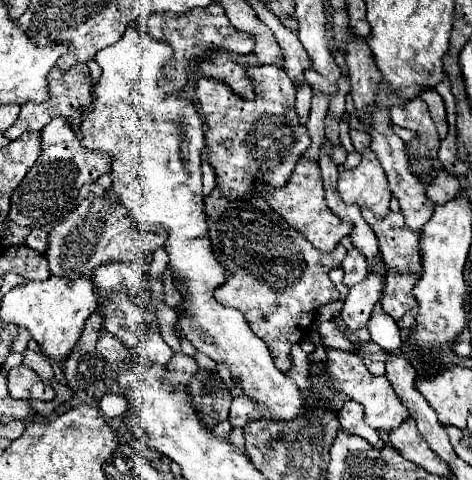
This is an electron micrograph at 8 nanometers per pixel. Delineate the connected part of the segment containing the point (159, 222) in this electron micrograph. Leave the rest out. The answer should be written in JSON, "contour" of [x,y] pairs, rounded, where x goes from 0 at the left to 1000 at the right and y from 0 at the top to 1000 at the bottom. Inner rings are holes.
{"contour":[[[292,52],[271,56],[267,69],[254,77],[248,90],[233,94],[233,98],[212,102],[212,106],[203,110],[203,131],[216,140],[216,160],[212,160],[212,169],[203,173],[203,210],[199,210],[199,219],[191,219],[191,223],[182,227],[182,244],[178,244],[174,265],[169,265],[169,273],[174,273],[174,306],[195,310],[195,315],[216,315],[216,319],[225,319],[225,323],[237,331],[237,340],[233,340],[237,394],[242,394],[242,402],[254,410],[258,427],[263,427],[263,431],[275,440],[275,448],[284,452],[280,469],[284,469],[288,477],[297,477],[297,481],[326,481],[326,485],[343,477],[343,481],[352,481],[352,490],[356,490],[356,498],[352,498],[352,506],[347,506],[347,523],[356,527],[356,556],[360,556],[360,565],[364,565],[364,585],[369,585],[373,602],[381,606],[381,615],[386,615],[386,619],[398,619],[398,627],[390,623],[386,635],[381,635],[381,640],[386,640],[386,656],[377,660],[377,669],[373,669],[373,677],[369,677],[369,690],[381,694],[381,698],[390,698],[424,735],[441,740],[441,744],[453,748],[458,756],[483,760],[487,781],[492,781],[492,790],[504,794],[513,819],[517,819],[530,835],[547,840],[547,844],[555,848],[555,856],[572,865],[568,873],[576,873],[576,877],[623,877],[623,873],[640,860],[640,852],[644,852],[644,823],[640,823],[640,815],[631,810],[627,794],[623,794],[619,785],[610,785],[606,777],[597,777],[597,773],[585,769],[585,760],[581,760],[581,752],[576,752],[576,740],[568,735],[568,723],[559,719],[559,710],[555,710],[551,702],[542,702],[542,698],[534,694],[534,685],[525,681],[521,660],[517,660],[504,644],[475,640],[475,635],[466,635],[466,631],[453,623],[453,602],[479,590],[479,565],[475,565],[475,556],[462,548],[462,540],[458,540],[458,531],[453,531],[453,523],[449,523],[449,506],[445,506],[445,490],[441,490],[441,465],[436,465],[436,444],[432,444],[432,419],[428,419],[424,319],[428,319],[428,306],[432,306],[432,294],[428,294],[428,290],[432,290],[432,265],[428,265],[428,248],[419,244],[419,235],[415,235],[415,227],[411,227],[411,215],[407,215],[403,206],[369,202],[369,194],[364,194],[364,198],[347,198],[347,190],[335,181],[335,169],[339,169],[339,160],[343,160],[343,140],[347,140],[347,131],[360,123],[360,115],[364,115],[364,98],[356,98],[356,90],[343,90],[343,85],[331,85],[331,81],[314,77],[314,73],[301,65],[301,56],[292,56]],[[390,290],[394,290],[394,298],[398,298],[403,335],[386,335],[386,331],[381,331],[381,306],[386,306],[386,294],[390,294]]]}

